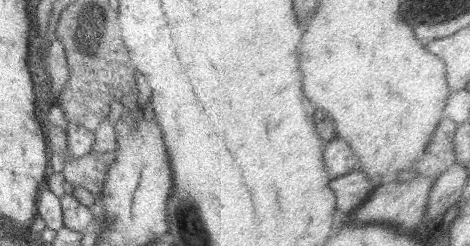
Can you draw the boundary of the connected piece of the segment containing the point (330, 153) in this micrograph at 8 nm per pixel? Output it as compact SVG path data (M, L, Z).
M343 137L328 142L325 162L333 180L349 175L362 167L360 156L355 152L352 143Z

